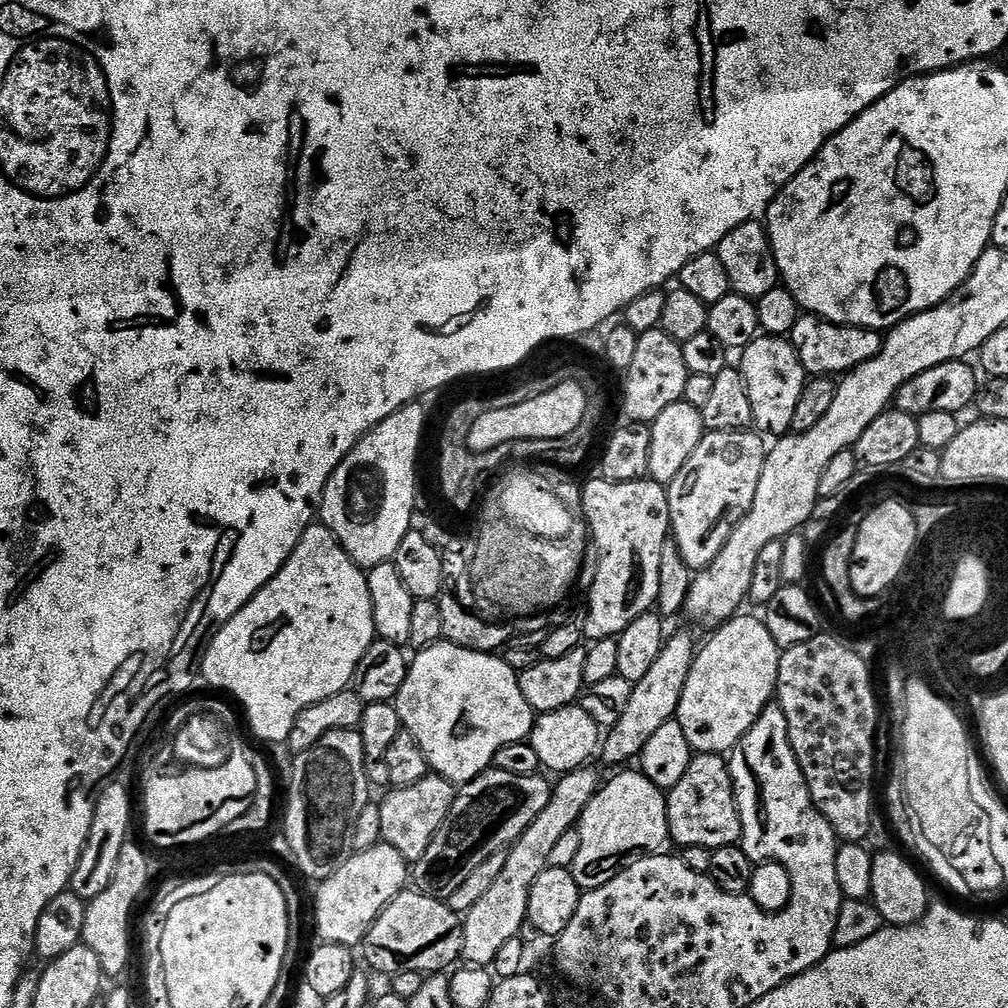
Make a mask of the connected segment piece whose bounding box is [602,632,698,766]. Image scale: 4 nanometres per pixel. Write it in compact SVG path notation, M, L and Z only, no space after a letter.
M684 632L677 636L669 635L665 639L664 648L654 658L654 666L646 670L646 675L641 680L633 683L626 714L603 737L602 756L604 752L606 763L624 766L627 765L624 764L627 760L635 761L650 740L650 734L654 734L654 730L658 730L662 722L675 717L676 707L680 705L682 690L686 686L686 678L690 674L697 651L697 645L692 645L691 638Z

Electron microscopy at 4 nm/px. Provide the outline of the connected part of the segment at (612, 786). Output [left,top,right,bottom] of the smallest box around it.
[571,770,669,890]

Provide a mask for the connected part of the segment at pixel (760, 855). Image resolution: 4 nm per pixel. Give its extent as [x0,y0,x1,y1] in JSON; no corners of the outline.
[727,702,821,869]

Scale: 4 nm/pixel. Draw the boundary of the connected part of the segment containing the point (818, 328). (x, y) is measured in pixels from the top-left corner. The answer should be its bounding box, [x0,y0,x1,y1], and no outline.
[790,314,884,378]

